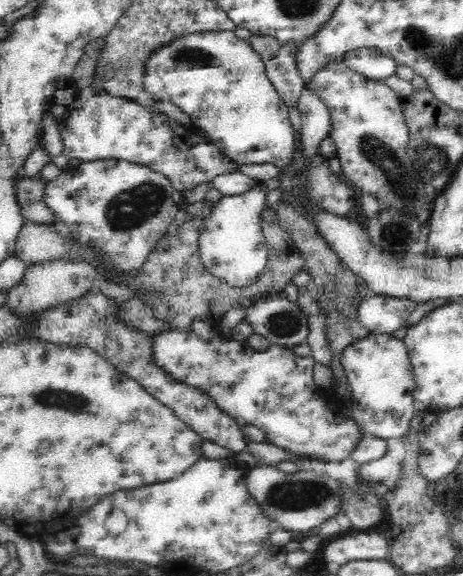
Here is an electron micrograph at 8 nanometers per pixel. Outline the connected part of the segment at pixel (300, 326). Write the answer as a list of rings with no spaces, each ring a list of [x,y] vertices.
[[[283,292],[263,297],[247,306],[244,319],[253,328],[253,333],[263,336],[271,345],[279,344],[293,348],[297,343],[305,341],[310,333],[307,312],[300,310],[297,302],[287,300]]]

